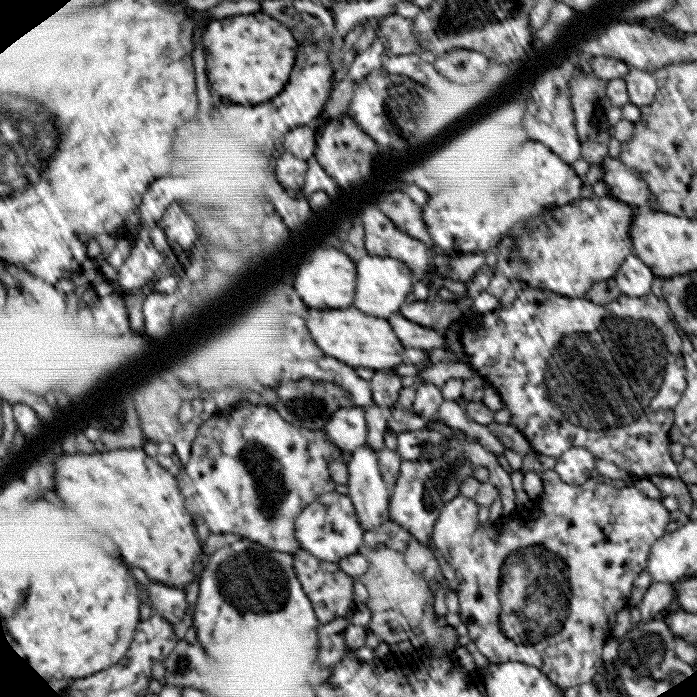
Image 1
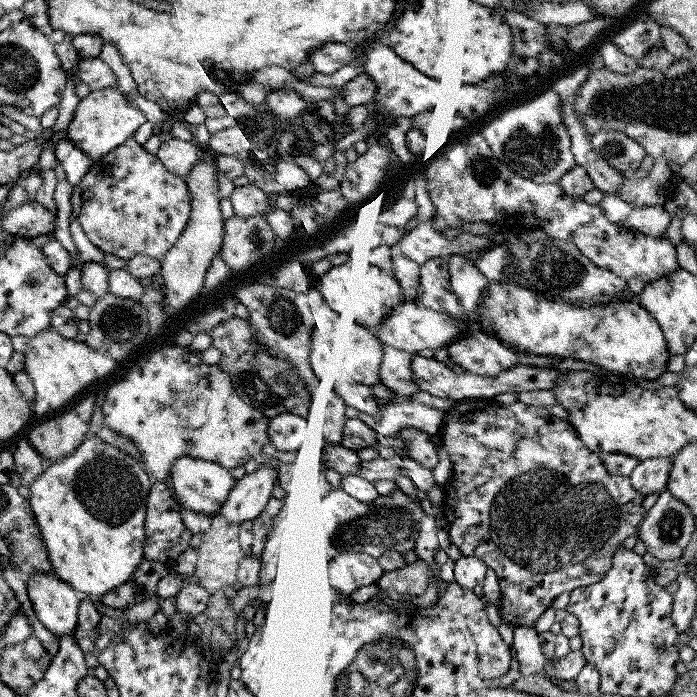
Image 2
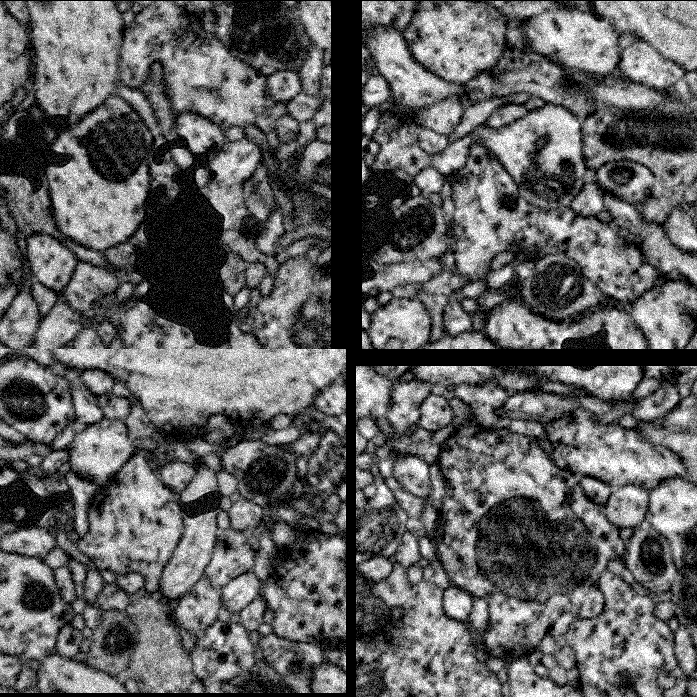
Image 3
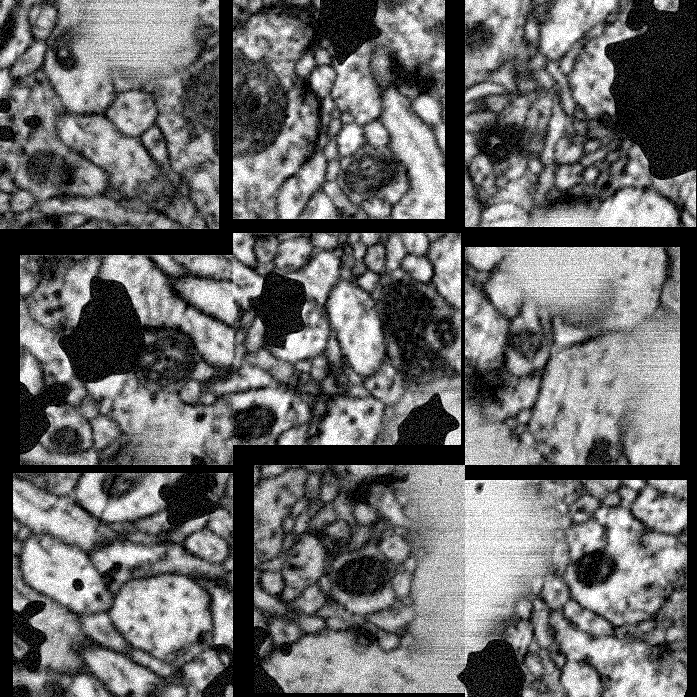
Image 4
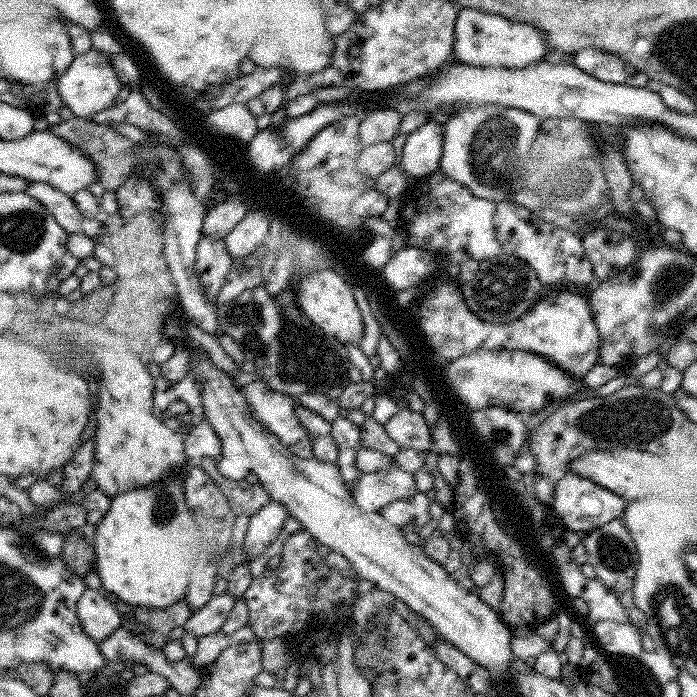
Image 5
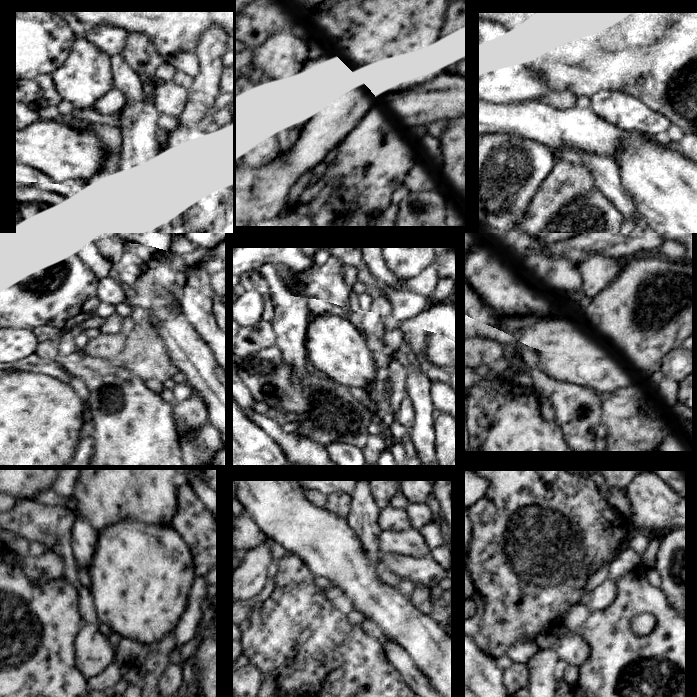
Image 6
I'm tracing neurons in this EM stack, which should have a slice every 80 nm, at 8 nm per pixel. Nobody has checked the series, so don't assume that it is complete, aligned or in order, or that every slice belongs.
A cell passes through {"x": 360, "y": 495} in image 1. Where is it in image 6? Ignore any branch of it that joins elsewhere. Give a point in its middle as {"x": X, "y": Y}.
{"x": 246, "y": 580}

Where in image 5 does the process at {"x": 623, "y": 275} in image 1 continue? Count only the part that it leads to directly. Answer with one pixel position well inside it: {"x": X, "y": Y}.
{"x": 584, "y": 506}

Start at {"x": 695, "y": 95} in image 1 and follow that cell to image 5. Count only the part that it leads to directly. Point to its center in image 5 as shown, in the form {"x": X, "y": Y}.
{"x": 636, "y": 419}

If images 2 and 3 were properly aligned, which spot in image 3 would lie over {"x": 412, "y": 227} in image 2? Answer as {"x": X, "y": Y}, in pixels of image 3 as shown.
{"x": 441, "y": 261}

